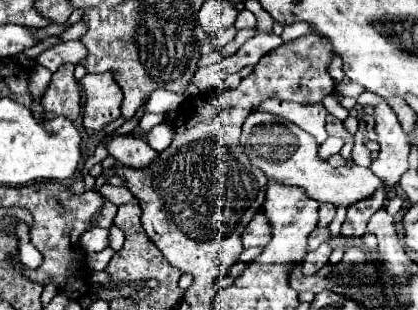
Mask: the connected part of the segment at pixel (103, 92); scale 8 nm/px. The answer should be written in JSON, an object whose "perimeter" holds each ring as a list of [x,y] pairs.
{"perimeter":[[[113,72],[87,74],[83,78],[83,88],[87,94],[83,126],[87,130],[103,130],[121,116],[123,94]]]}

